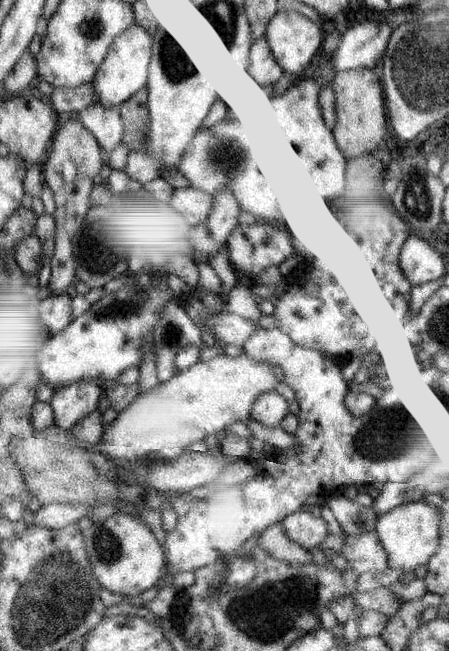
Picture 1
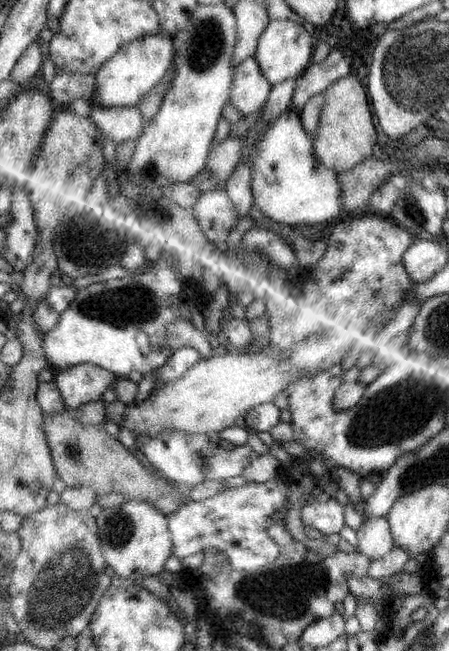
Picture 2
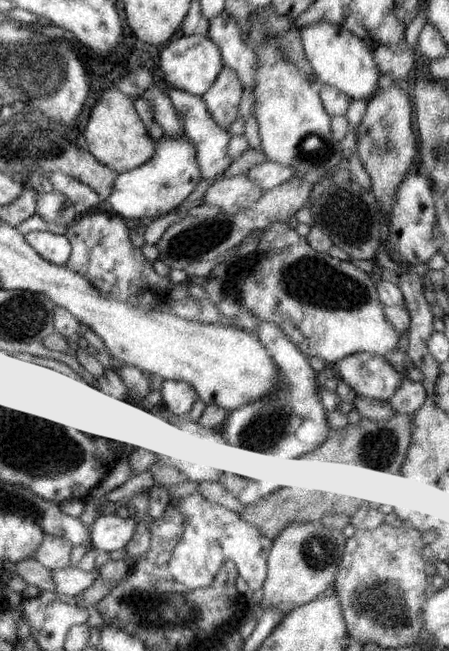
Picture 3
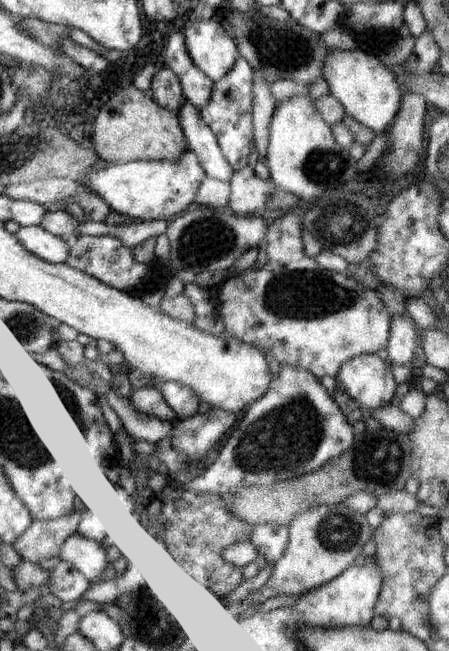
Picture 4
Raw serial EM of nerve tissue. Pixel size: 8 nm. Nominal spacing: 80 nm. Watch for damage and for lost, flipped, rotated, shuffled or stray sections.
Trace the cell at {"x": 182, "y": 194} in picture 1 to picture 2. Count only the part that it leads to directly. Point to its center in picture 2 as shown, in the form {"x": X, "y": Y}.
{"x": 215, "y": 214}

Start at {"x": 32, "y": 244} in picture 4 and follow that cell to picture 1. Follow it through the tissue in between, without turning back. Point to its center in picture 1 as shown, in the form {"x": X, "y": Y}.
{"x": 418, "y": 263}

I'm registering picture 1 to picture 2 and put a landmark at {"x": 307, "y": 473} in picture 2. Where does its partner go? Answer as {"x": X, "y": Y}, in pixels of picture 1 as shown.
{"x": 297, "y": 476}

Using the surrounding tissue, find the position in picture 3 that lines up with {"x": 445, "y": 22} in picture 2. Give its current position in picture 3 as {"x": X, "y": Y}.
{"x": 3, "y": 17}

